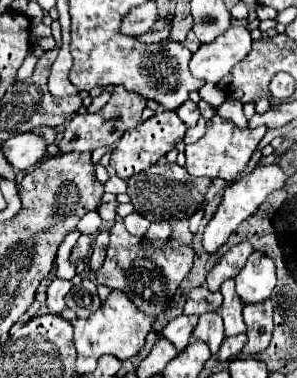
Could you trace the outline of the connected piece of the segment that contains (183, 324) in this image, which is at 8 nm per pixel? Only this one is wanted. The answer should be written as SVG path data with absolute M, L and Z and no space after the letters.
M179 315L175 319L171 319L165 329L163 329L163 337L167 341L171 341L175 345L177 351L183 351L187 345L189 345L189 339L191 339L191 333L197 325L197 317L195 315Z

